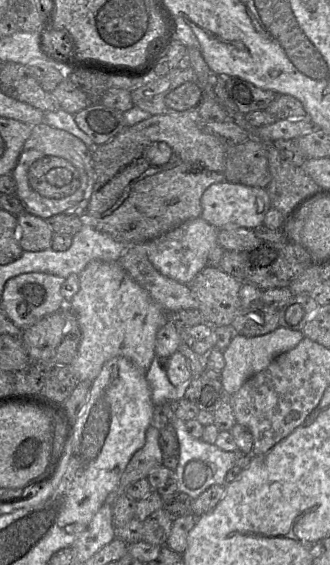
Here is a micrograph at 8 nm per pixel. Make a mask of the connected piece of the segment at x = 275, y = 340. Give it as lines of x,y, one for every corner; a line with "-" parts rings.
278,327
274,331
256,337
235,335
223,351
225,361
220,381
226,394
233,395
253,375
265,369
276,357
296,347
304,338
301,330

